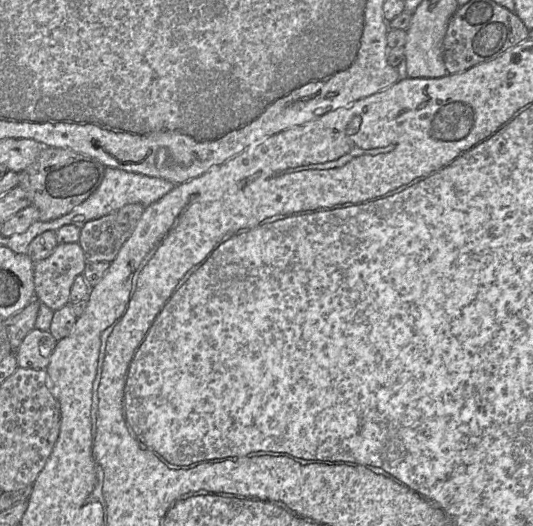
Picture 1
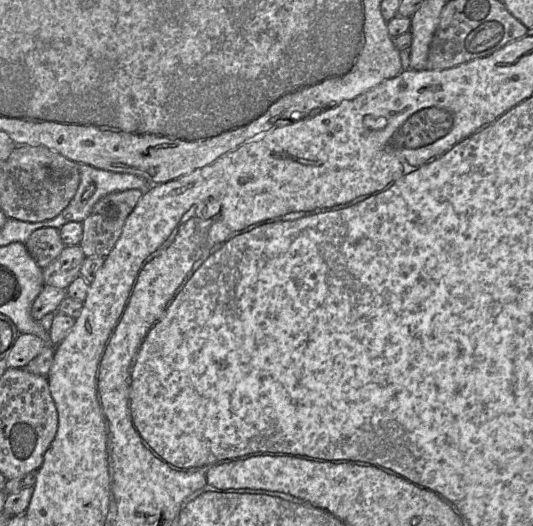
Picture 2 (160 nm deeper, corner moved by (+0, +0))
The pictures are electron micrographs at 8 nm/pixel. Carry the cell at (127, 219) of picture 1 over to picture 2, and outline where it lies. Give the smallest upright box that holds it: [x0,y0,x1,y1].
[79,189,143,257]

